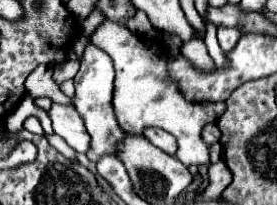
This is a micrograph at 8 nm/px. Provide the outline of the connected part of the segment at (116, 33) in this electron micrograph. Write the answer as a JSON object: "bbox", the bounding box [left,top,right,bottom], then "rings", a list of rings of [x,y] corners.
{"bbox":[91,20,225,166],"rings":[[[105,20],[97,26],[97,30],[91,36],[93,44],[109,54],[115,66],[115,94],[113,94],[113,106],[117,120],[121,128],[129,134],[143,134],[149,126],[165,126],[169,134],[177,138],[179,150],[177,158],[185,166],[199,166],[209,164],[209,144],[203,142],[201,130],[209,122],[217,122],[221,112],[225,112],[225,104],[193,104],[181,98],[181,92],[177,92],[177,86],[169,82],[165,64],[167,54],[161,48],[161,44],[151,46],[145,38],[137,38],[131,30],[125,26]]]}

